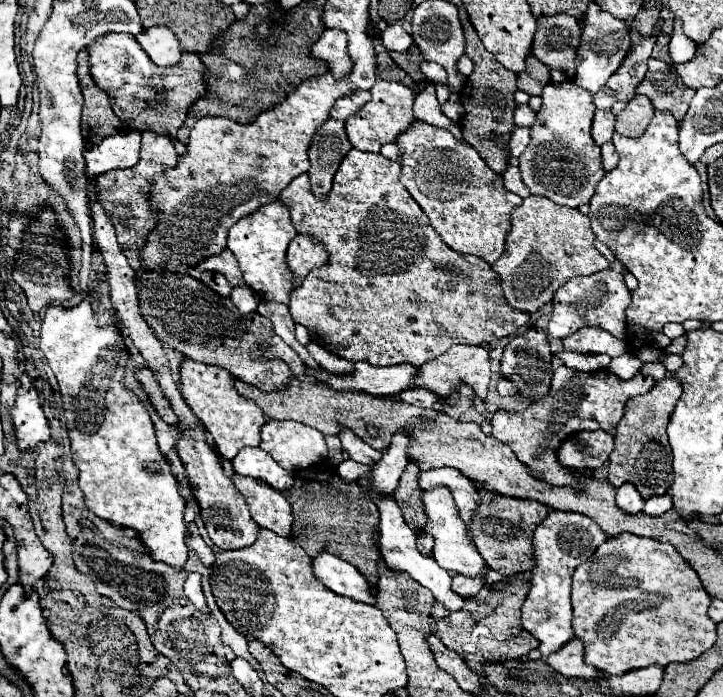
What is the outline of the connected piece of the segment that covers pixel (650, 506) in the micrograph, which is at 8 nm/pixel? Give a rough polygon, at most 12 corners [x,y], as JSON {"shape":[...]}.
{"shape":[[657,495],[645,501],[647,515],[663,515],[673,505],[671,495]]}

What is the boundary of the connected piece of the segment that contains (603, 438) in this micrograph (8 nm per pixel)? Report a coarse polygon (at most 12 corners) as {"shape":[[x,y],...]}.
{"shape":[[577,431],[557,459],[569,469],[599,469],[613,451],[607,431]]}

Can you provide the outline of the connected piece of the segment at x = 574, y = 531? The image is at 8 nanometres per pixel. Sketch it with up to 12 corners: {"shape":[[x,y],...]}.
{"shape":[[551,511],[523,627],[547,661],[573,637],[571,577],[607,541],[581,515]]}

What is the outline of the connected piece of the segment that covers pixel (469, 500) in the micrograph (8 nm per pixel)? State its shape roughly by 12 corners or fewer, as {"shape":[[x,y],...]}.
{"shape":[[431,469],[419,475],[425,491],[449,487],[455,507],[471,531],[479,491],[457,469]]}

